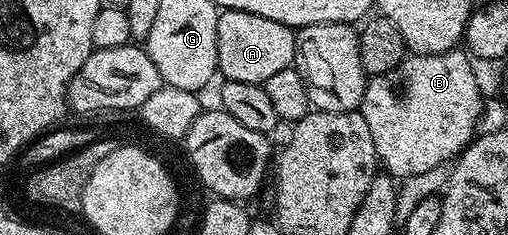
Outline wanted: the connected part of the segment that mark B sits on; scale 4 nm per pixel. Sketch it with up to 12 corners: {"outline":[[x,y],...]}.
{"outline":[[469,55],[404,58],[358,111],[401,180],[473,141],[484,96]]}

